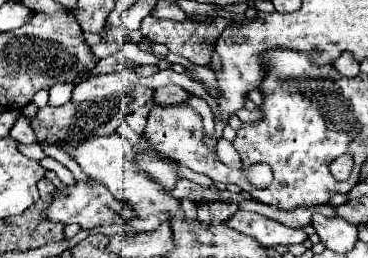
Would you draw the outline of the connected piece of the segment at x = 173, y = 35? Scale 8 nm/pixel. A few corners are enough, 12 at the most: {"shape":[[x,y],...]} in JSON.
{"shape":[[142,20],[140,32],[196,66],[208,66],[232,20]]}

